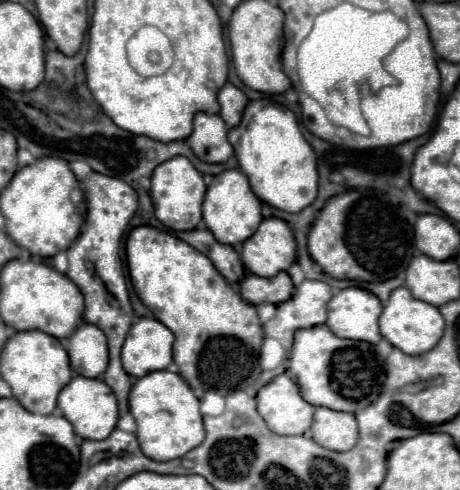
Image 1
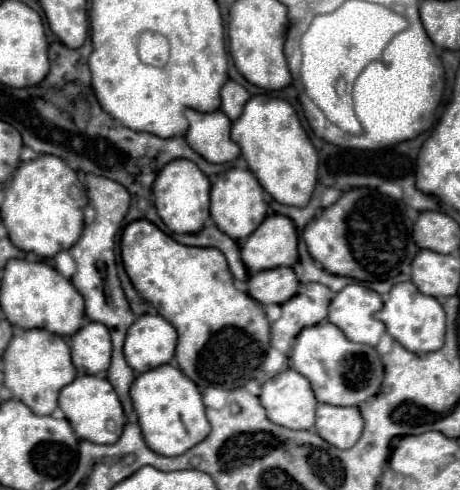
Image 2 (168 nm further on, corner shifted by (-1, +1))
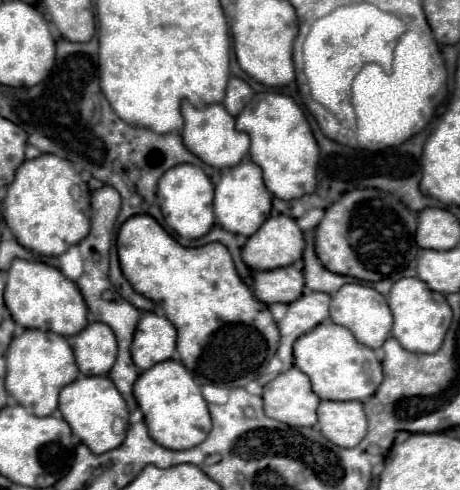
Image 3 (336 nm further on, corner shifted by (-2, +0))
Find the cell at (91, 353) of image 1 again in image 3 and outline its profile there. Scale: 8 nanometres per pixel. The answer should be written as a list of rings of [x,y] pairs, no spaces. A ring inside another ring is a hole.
[[[88,324],[74,344],[74,356],[78,370],[84,376],[108,374],[116,360],[116,338],[108,324]]]

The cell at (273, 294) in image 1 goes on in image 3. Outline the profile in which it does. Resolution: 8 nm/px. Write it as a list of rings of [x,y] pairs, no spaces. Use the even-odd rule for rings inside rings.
[[[276,268],[270,272],[256,272],[254,274],[254,296],[264,304],[288,304],[294,302],[304,290],[304,276],[302,270],[290,268]]]

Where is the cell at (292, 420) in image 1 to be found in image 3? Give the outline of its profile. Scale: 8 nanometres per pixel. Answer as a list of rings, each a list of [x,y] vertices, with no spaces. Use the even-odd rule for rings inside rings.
[[[298,368],[278,374],[264,386],[266,416],[288,426],[314,426],[320,398],[310,388],[310,378]]]

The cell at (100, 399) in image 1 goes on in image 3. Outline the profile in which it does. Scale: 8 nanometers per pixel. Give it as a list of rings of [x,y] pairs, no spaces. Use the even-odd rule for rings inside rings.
[[[84,376],[70,382],[60,392],[60,412],[70,424],[72,434],[76,434],[94,454],[114,450],[126,438],[128,408],[108,376]]]

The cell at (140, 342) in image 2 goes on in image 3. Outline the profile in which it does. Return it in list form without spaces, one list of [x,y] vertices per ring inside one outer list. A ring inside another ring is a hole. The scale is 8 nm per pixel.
[[[144,312],[132,342],[132,360],[140,370],[170,360],[176,350],[176,328],[166,316]]]

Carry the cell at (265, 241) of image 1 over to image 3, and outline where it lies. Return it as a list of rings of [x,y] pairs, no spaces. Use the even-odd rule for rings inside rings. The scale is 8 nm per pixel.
[[[270,216],[262,228],[248,238],[242,258],[252,270],[274,270],[290,266],[302,258],[304,238],[296,220],[288,216]]]

